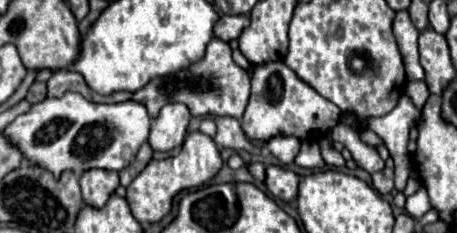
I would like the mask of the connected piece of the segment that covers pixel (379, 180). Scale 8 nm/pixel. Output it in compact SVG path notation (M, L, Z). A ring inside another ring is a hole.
M383 168L383 170L375 172L375 174L373 174L373 186L375 186L375 190L379 190L381 194L393 192L393 170Z

